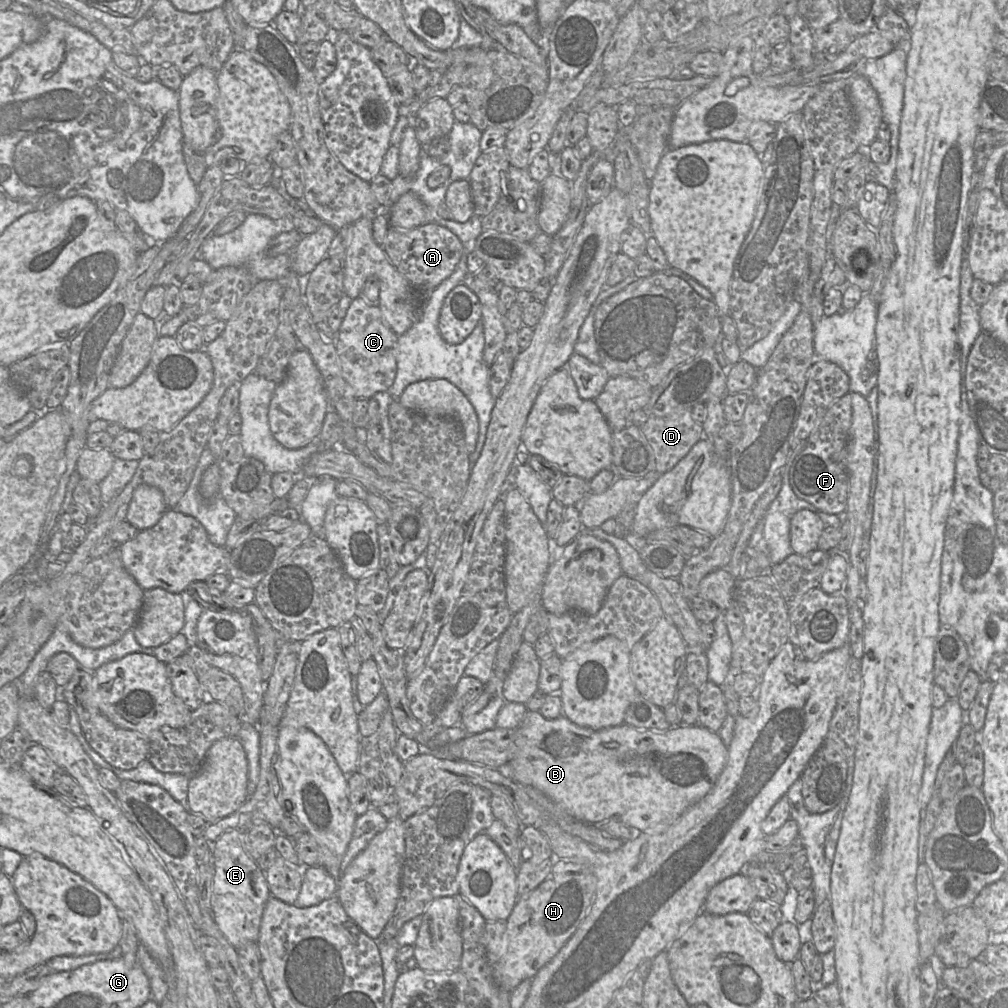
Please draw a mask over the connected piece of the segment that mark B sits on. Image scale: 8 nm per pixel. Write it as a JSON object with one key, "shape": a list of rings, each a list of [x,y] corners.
{"shape":[[[527,710],[522,724],[516,731],[516,753],[505,769],[501,770],[506,777],[512,778],[521,786],[532,786],[554,802],[560,804],[576,820],[584,823],[594,824],[598,828],[608,821],[617,821],[630,828],[637,828],[640,832],[648,834],[660,834],[674,822],[687,808],[701,800],[713,788],[721,772],[723,771],[728,758],[728,747],[726,747],[719,735],[699,724],[688,726],[672,726],[666,731],[653,731],[638,729],[628,724],[593,730],[581,727],[571,722],[563,714],[556,719],[546,719],[539,711]]]}

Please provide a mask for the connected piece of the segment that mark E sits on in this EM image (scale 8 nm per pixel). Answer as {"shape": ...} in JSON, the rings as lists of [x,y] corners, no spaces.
{"shape":[[[237,829],[225,831],[213,843],[215,874],[211,897],[212,915],[220,931],[235,948],[257,942],[263,910],[271,896],[265,872],[244,849]]]}

